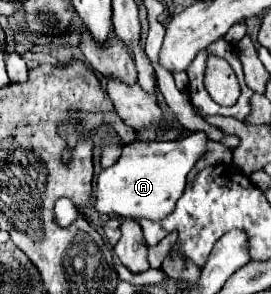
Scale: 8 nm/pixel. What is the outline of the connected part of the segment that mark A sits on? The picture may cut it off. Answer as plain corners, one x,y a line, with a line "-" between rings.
201,131
189,133
179,141
135,141
123,147
121,159
101,171
97,179
97,197
95,211
101,215
117,215
117,217
151,217
163,219
173,209
177,199
183,195
187,175
195,167
195,163
203,157
207,143
207,135

